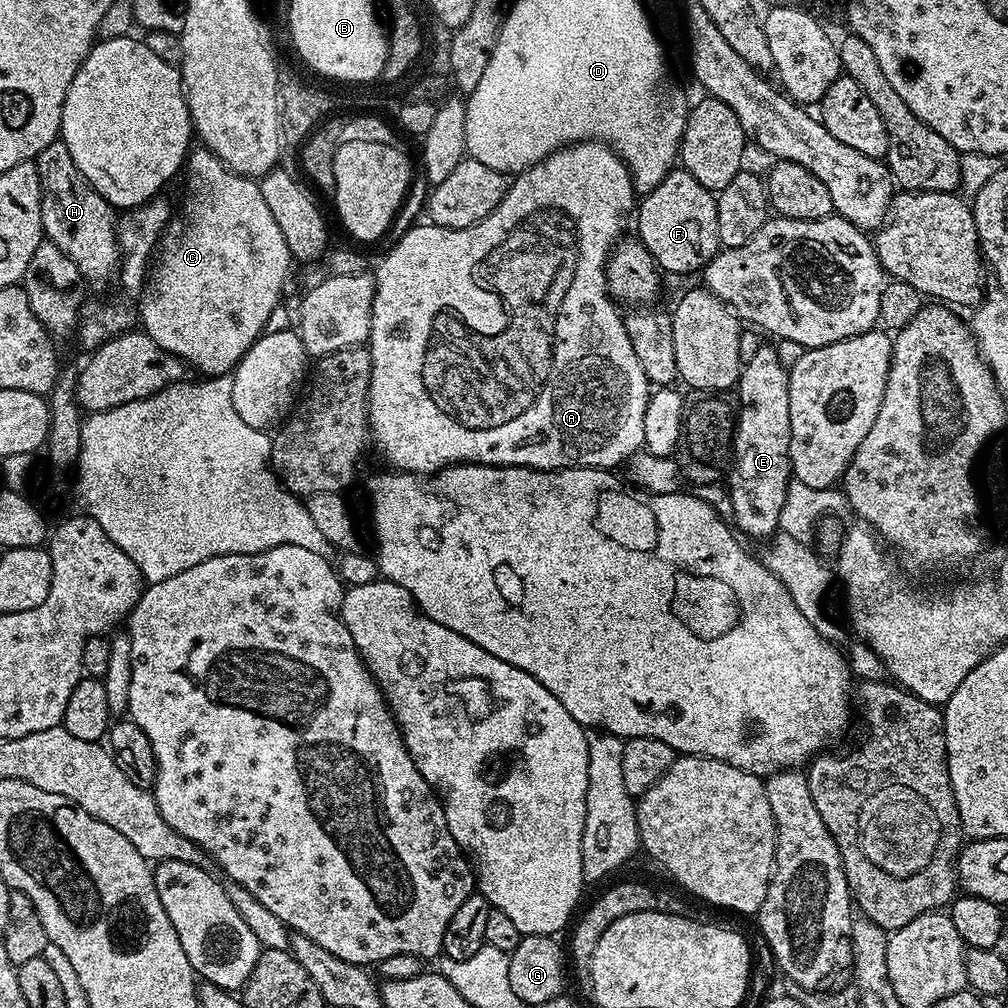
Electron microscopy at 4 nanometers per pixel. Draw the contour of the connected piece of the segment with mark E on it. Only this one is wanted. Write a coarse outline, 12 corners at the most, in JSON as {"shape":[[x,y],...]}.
{"shape":[[761,343],[738,381],[734,524],[779,529],[793,479],[789,369]]}

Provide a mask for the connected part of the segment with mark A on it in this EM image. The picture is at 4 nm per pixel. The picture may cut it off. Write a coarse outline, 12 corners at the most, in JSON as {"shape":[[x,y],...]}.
{"shape":[[557,148],[384,252],[393,469],[612,470],[650,385],[608,294],[638,193]]}

